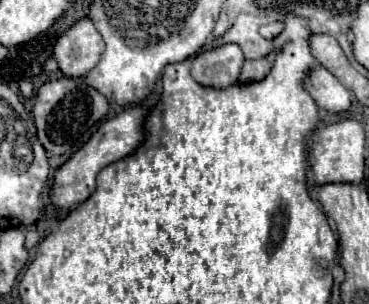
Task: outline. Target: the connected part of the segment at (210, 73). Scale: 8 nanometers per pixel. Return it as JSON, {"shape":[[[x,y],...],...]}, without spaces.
{"shape":[[[222,44],[218,48],[198,54],[192,62],[192,76],[204,86],[226,88],[240,76],[244,54],[238,44]]]}

